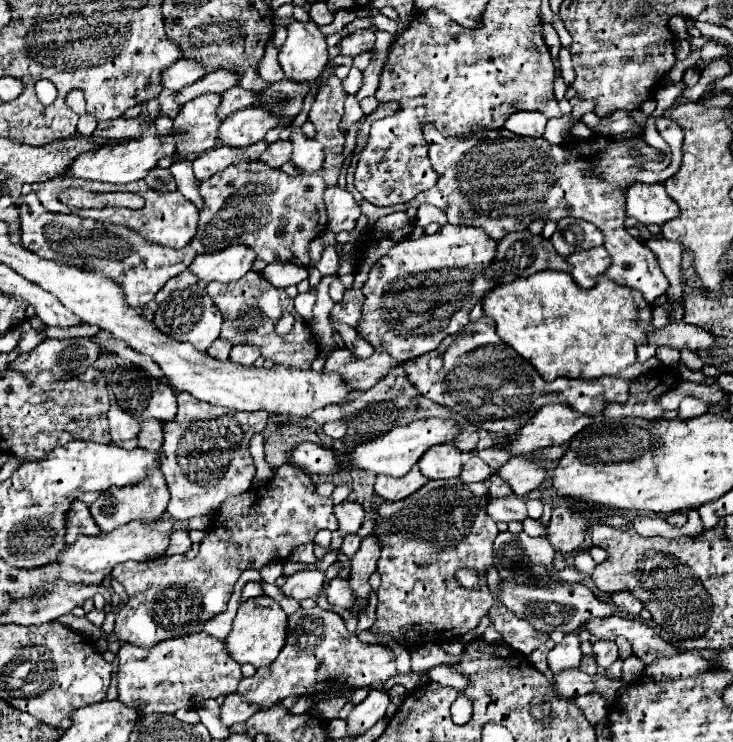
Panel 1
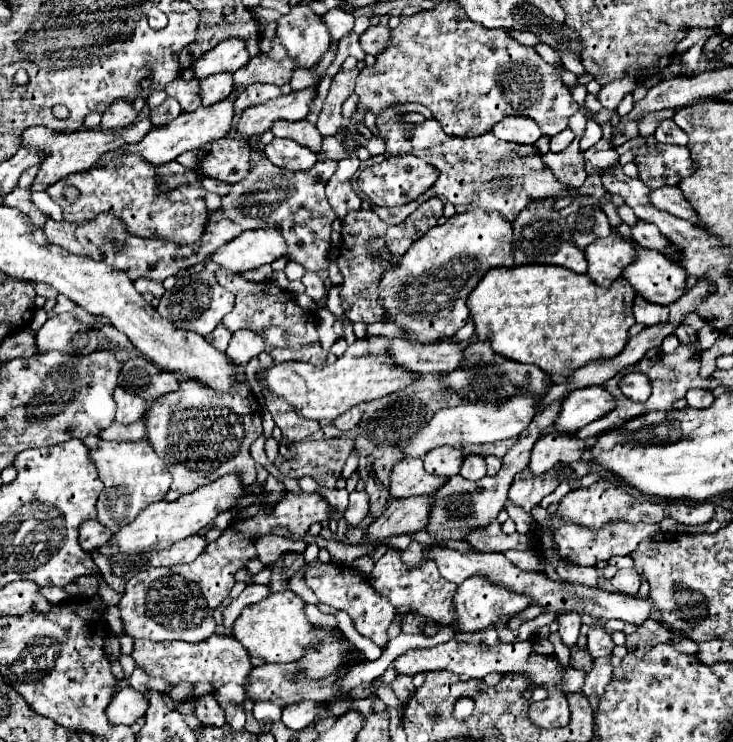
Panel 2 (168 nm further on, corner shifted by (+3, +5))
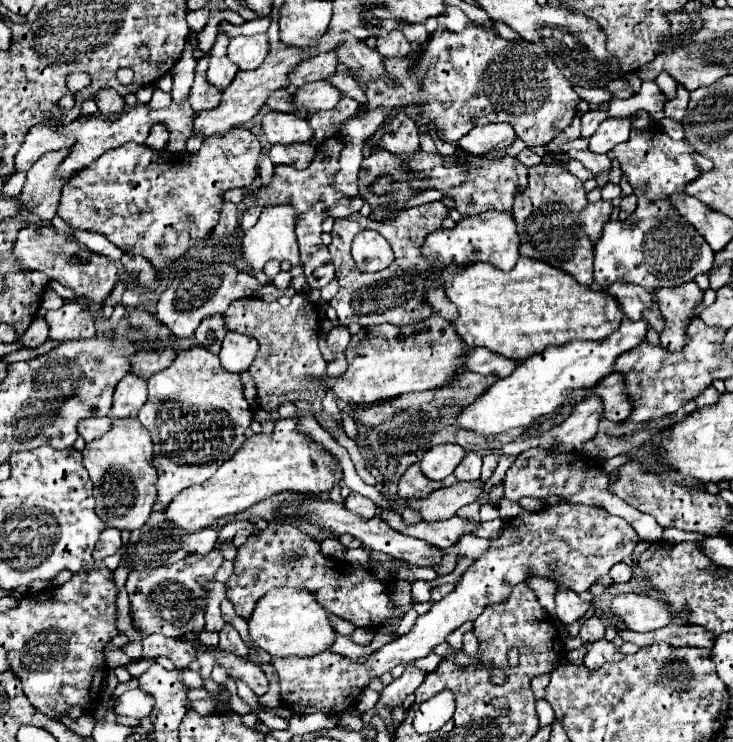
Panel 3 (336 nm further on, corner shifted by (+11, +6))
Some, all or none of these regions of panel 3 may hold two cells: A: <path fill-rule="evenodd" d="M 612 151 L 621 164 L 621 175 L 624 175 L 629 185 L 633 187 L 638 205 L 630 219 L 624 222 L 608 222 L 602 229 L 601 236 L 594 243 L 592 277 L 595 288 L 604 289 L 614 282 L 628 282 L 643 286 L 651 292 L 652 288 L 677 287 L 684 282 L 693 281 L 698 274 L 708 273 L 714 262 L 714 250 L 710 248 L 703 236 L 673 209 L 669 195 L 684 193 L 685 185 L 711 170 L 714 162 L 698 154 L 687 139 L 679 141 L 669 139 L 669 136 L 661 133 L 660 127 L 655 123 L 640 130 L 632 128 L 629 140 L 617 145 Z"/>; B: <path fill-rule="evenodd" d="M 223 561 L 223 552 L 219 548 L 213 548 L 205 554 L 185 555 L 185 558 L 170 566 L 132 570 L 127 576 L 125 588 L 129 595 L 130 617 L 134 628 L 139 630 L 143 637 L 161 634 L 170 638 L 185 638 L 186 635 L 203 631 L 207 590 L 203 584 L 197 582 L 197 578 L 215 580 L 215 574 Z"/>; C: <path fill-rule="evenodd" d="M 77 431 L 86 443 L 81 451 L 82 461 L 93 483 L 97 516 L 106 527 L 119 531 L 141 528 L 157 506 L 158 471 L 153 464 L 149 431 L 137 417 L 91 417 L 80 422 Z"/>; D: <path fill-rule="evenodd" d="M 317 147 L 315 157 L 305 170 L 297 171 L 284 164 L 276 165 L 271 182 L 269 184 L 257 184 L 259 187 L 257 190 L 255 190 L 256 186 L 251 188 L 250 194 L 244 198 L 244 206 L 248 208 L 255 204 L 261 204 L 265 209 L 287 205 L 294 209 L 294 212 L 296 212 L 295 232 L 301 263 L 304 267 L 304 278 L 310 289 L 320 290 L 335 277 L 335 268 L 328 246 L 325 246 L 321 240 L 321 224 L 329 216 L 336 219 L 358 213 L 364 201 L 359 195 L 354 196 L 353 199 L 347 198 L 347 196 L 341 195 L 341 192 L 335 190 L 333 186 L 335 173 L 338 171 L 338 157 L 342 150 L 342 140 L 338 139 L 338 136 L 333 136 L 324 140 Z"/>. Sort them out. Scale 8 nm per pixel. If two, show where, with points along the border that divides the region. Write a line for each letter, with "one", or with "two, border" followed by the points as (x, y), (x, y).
A: one
B: one
C: two, border (114, 419), (105, 433), (86, 443)
D: one

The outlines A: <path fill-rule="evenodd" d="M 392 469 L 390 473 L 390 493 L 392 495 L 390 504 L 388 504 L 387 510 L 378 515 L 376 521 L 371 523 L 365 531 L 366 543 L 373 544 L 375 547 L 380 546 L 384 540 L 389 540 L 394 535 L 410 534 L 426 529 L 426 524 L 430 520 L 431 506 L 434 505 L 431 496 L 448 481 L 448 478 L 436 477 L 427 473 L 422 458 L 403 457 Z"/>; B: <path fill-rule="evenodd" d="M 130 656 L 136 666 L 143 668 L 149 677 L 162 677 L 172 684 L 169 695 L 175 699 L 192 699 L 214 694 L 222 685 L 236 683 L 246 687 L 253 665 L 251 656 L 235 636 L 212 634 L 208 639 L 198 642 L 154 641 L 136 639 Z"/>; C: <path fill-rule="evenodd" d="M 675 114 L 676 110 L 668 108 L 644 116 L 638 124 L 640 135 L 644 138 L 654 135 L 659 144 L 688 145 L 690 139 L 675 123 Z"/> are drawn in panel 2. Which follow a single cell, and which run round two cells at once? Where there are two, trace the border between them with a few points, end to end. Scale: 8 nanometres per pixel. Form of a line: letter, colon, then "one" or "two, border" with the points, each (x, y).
A: two, border (430, 496), (424, 494), (408, 496), (406, 498), (392, 498)
B: one
C: two, border (673, 120), (664, 119), (656, 127), (654, 134)

